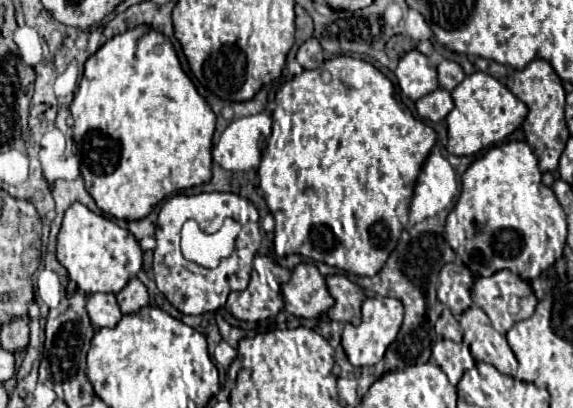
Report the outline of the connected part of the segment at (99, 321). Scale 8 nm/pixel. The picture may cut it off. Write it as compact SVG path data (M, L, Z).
M94 293L94 295L90 295L86 309L88 309L88 315L90 315L94 329L114 327L122 317L122 311L118 307L114 293Z

